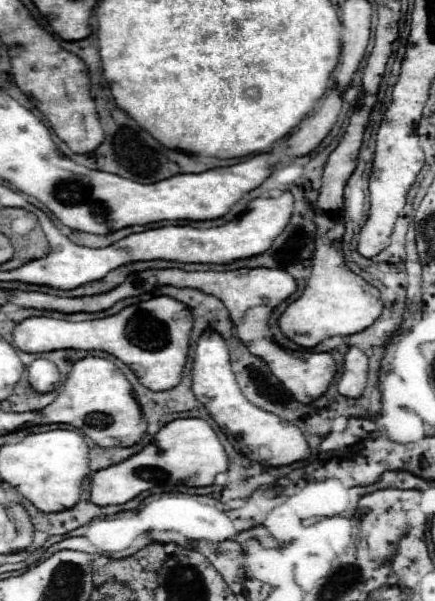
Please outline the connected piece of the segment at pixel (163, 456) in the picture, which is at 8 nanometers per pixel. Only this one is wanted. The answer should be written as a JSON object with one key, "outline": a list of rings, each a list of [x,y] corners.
{"outline":[[[179,418],[165,424],[155,438],[137,454],[109,468],[97,470],[91,476],[91,502],[97,506],[125,504],[145,490],[163,484],[185,486],[211,486],[219,472],[229,468],[227,454],[219,442],[215,430],[201,418]]]}

